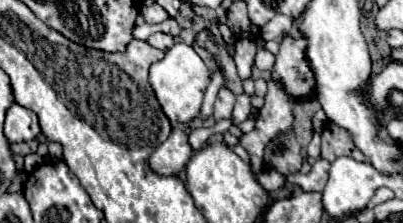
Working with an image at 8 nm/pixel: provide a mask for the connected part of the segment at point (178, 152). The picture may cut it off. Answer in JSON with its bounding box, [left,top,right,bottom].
[149,128,193,176]

